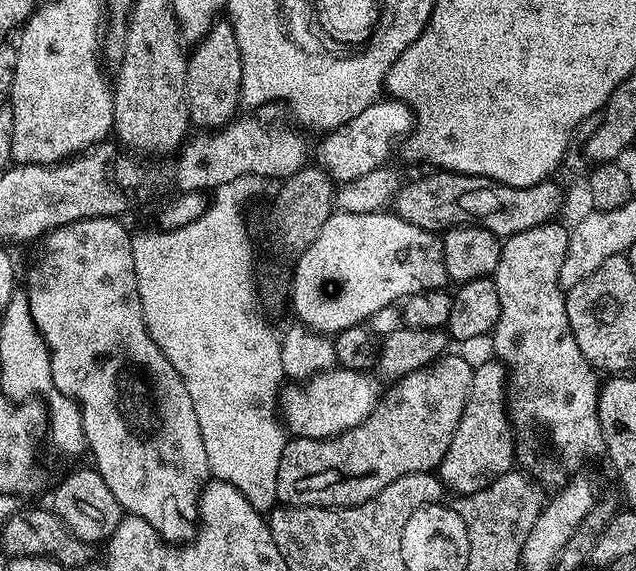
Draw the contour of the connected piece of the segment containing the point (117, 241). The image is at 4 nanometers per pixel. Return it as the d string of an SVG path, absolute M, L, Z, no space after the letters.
M85 218L82 222L71 222L68 226L60 226L46 235L43 246L43 259L27 274L25 293L29 300L29 308L33 320L37 324L40 336L45 340L47 350L51 354L51 379L57 389L67 398L73 398L79 404L83 414L82 437L87 437L87 446L95 457L94 469L109 484L109 492L117 496L119 505L127 514L136 514L141 520L153 524L153 528L165 541L172 544L186 544L195 537L197 517L199 515L198 498L211 469L205 456L205 440L201 440L201 424L197 424L197 412L193 412L193 400L181 380L181 376L167 357L157 348L157 344L149 336L145 316L141 308L141 296L137 288L137 276L133 268L133 252L131 251L132 235L127 234L125 227L115 218Z

